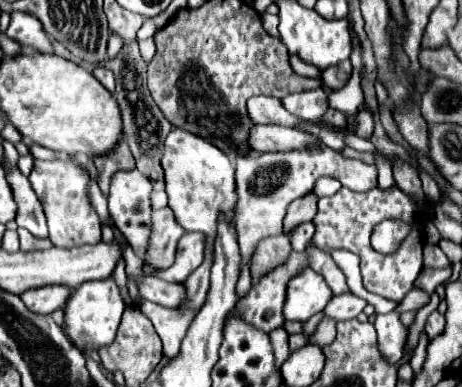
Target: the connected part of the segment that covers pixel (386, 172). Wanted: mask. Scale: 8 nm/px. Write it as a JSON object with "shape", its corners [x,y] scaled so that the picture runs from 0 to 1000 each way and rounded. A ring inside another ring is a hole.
{"shape":[[[810,393],[810,413],[814,413],[814,434],[818,434],[818,481],[844,486],[853,475],[844,419],[831,413],[831,398],[823,398],[823,393]]]}

